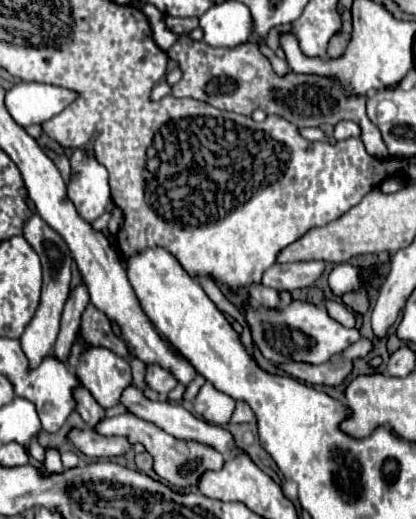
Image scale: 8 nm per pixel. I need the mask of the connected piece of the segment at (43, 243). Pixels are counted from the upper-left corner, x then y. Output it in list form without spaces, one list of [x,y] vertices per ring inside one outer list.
[[[37,213],[31,215],[31,219],[27,221],[25,229],[23,229],[25,239],[31,243],[31,247],[37,251],[37,255],[41,257],[43,263],[43,291],[41,291],[41,301],[39,307],[33,315],[33,319],[29,321],[29,325],[25,327],[23,335],[19,337],[21,349],[27,355],[29,361],[29,369],[35,369],[37,365],[41,365],[41,361],[51,353],[57,333],[59,333],[59,321],[61,321],[61,313],[63,313],[63,305],[69,297],[69,283],[71,283],[71,257],[69,257],[69,249],[65,247],[65,243],[61,241],[61,237],[45,223],[41,221],[41,217],[37,217]]]

